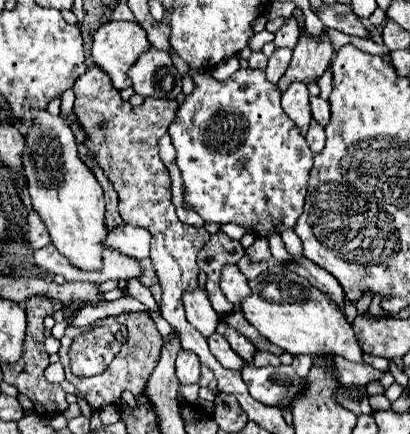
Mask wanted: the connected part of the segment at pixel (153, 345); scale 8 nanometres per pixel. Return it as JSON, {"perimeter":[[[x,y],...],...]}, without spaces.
{"perimeter":[[[144,311],[138,313],[124,313],[126,317],[126,327],[128,327],[128,341],[124,343],[124,351],[118,353],[118,357],[114,359],[114,363],[104,371],[104,375],[98,377],[90,377],[90,379],[82,379],[72,375],[68,381],[84,395],[84,399],[94,407],[100,409],[104,405],[116,403],[120,401],[120,393],[122,391],[132,391],[134,397],[140,397],[144,393],[146,381],[150,377],[150,373],[154,371],[158,359],[160,359],[160,351],[164,347],[164,339],[160,337],[152,317]]]}

